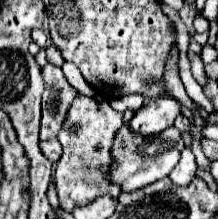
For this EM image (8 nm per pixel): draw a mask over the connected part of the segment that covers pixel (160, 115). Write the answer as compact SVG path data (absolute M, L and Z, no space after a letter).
M157 95L149 99L145 107L135 111L129 127L141 135L161 133L173 125L177 115L181 115L181 103L169 95Z

